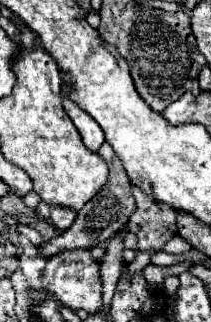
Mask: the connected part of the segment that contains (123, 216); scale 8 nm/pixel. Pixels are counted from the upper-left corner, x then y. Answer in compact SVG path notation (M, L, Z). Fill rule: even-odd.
M107 141L103 143L103 147L101 147L97 153L99 153L99 155L107 161L107 165L109 165L109 181L107 181L107 185L93 197L93 201L89 201L89 203L79 211L77 219L73 221L73 225L71 225L65 233L61 233L61 235L57 235L57 237L53 237L53 239L41 243L41 247L37 247L37 253L39 253L41 257L47 259L47 257L51 257L51 255L55 255L55 253L63 253L63 251L97 247L99 243L103 243L103 241L107 241L109 237L113 237L113 235L129 221L129 217L131 217L131 213L133 213L133 209L135 209L135 199L133 199L133 185L131 185L131 181L129 181L129 177L127 177L127 173L125 173L125 169L123 169L123 163L121 163L121 159L115 155L115 151L111 149L111 145L109 145Z

